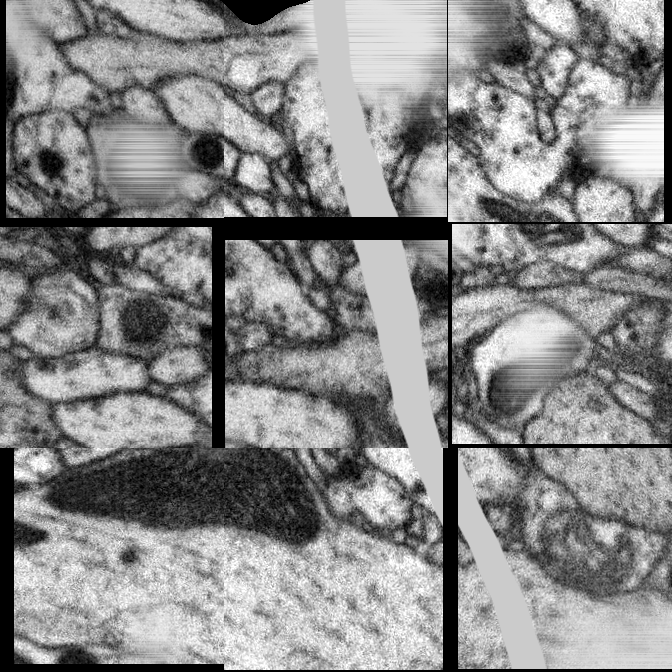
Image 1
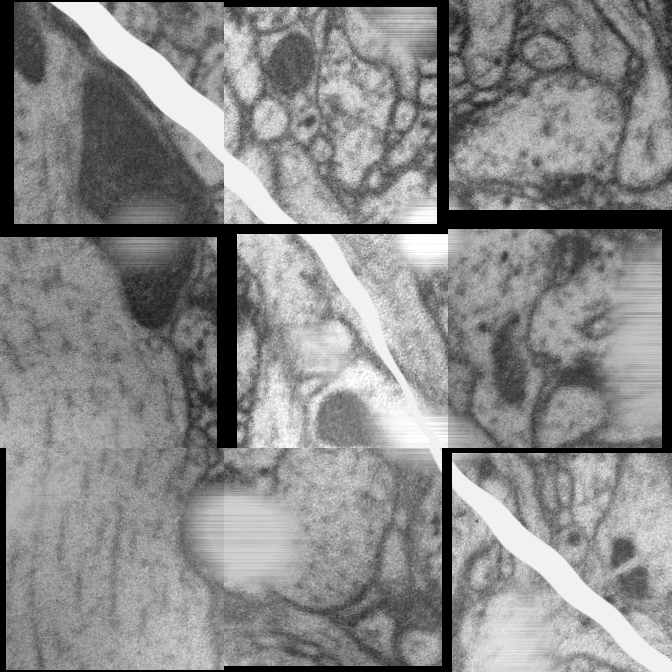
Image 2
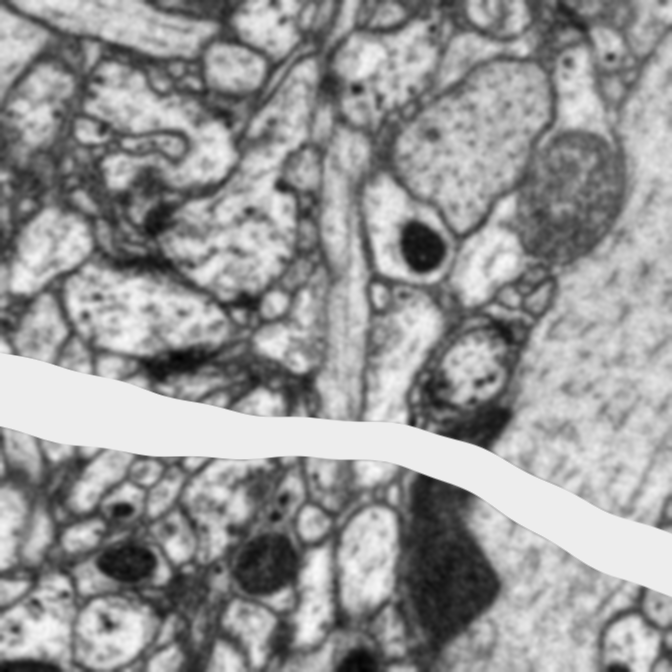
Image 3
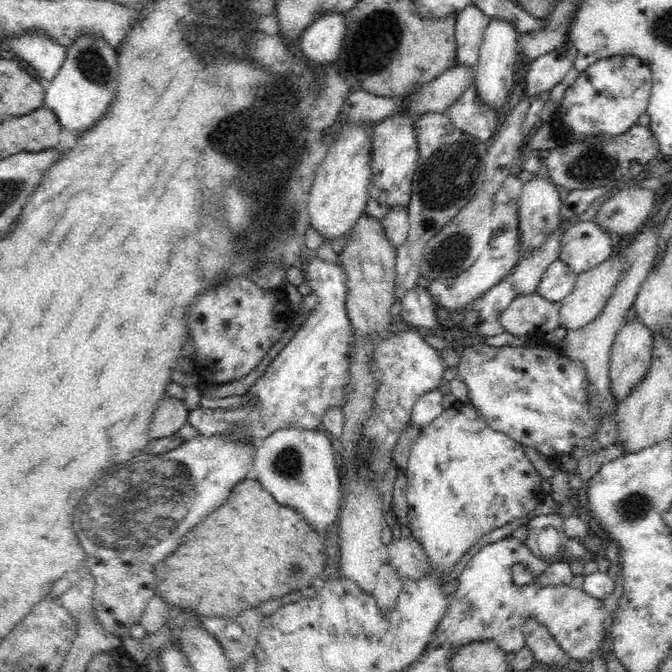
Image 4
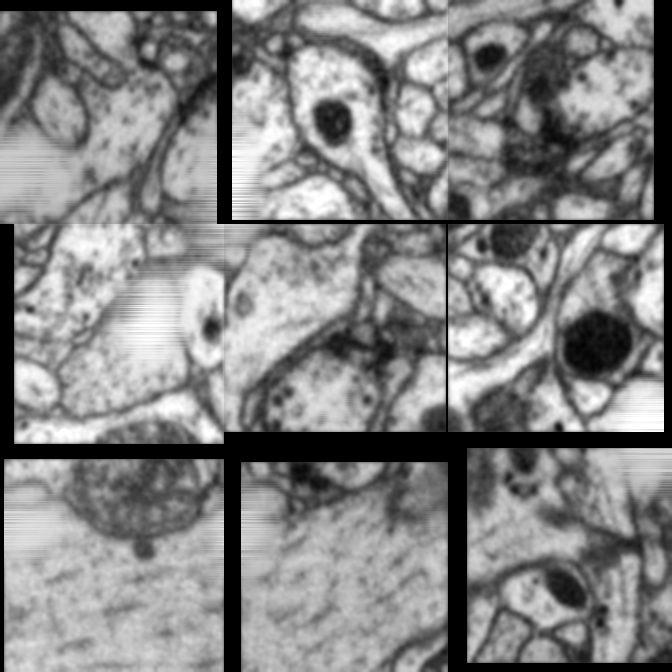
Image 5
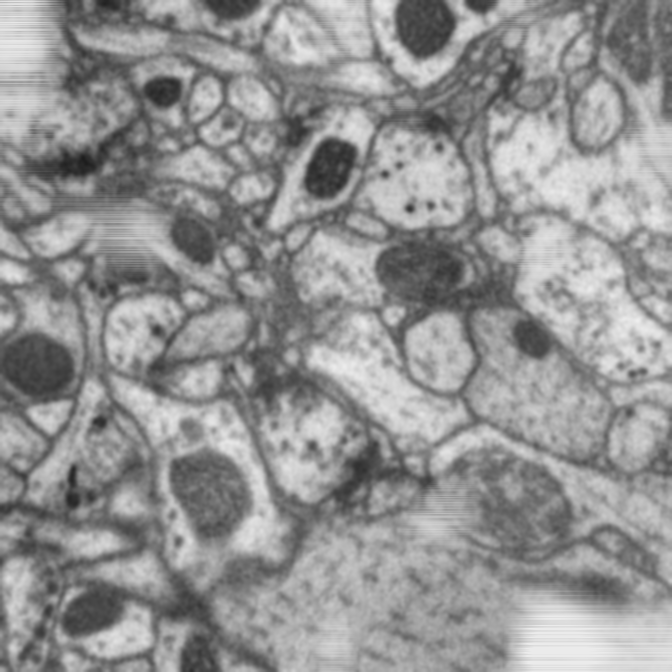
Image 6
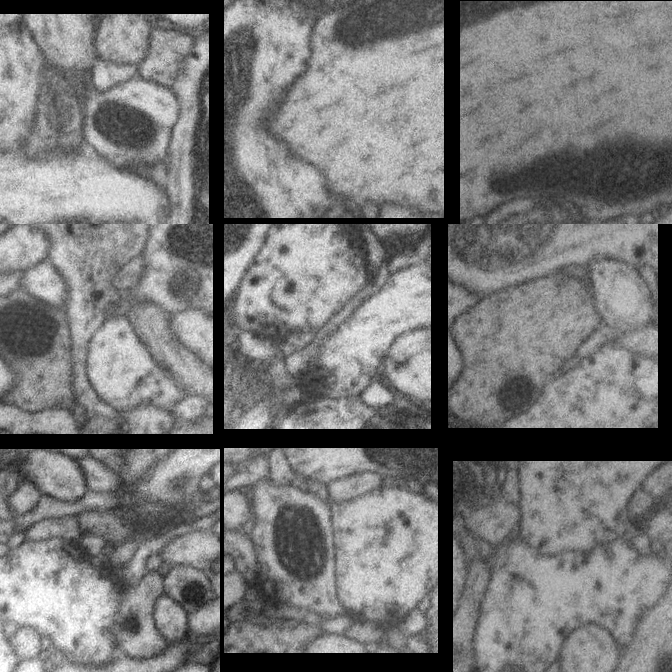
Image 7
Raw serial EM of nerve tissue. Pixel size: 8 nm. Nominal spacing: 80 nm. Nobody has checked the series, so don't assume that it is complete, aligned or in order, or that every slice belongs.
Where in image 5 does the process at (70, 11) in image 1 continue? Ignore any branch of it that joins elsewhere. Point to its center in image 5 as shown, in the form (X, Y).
(393, 43)

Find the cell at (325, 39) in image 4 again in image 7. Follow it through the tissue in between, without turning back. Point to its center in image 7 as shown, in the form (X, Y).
(42, 280)

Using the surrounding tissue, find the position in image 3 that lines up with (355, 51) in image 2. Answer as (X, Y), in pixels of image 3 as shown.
(196, 539)

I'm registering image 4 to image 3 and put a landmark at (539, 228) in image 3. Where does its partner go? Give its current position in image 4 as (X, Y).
(167, 483)

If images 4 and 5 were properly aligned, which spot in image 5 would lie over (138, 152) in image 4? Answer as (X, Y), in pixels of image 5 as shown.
(501, 534)

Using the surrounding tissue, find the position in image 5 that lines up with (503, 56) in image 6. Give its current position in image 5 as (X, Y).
(148, 24)

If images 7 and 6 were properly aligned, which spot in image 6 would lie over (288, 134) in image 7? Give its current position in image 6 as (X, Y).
(269, 604)

